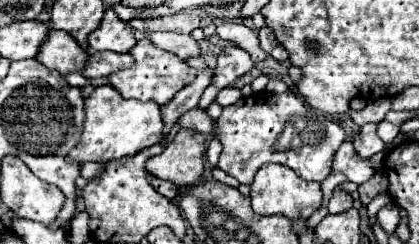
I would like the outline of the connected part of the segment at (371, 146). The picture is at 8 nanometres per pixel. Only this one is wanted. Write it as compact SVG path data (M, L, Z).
M364 124L360 128L360 132L354 138L354 150L358 152L360 158L372 158L374 154L382 152L386 146L380 140L380 136L376 134L376 126L378 124Z

